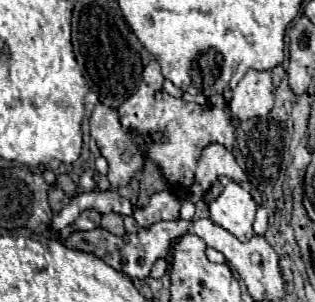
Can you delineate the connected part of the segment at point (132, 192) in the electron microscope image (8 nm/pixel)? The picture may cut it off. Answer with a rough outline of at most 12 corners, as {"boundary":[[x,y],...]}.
{"boundary":[[131,179],[127,187],[116,190],[131,201],[133,210],[139,194],[139,182]]}

